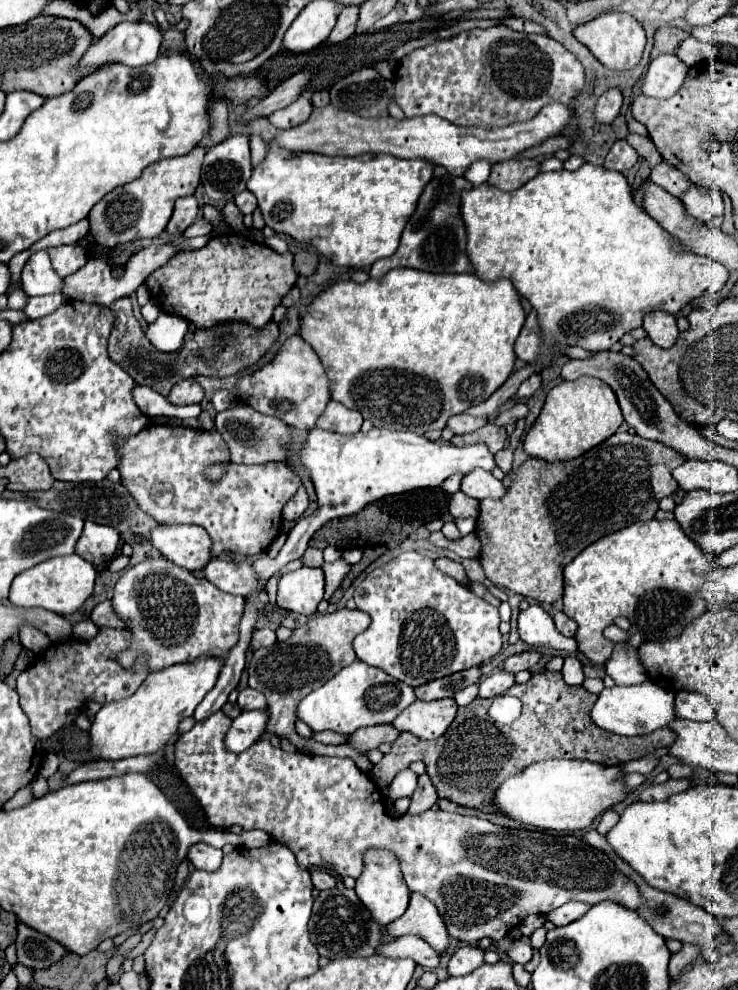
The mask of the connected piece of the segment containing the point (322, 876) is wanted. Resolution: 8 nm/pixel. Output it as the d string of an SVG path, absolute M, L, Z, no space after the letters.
M314 868L310 870L310 876L312 876L312 884L318 888L318 890L328 890L328 888L334 888L336 886L336 878L320 868Z

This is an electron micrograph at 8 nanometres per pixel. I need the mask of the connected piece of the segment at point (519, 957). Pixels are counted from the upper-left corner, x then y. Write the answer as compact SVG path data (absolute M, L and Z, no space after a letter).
M522 938L522 940L518 940L518 942L512 942L512 946L510 946L510 950L508 950L508 956L512 958L512 962L518 962L518 964L530 962L530 958L532 958L530 940L528 940L528 938Z

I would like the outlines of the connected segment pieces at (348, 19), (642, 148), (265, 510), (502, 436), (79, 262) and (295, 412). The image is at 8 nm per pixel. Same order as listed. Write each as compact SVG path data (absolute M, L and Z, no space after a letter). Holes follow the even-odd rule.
M346 6L342 10L342 14L338 16L338 22L336 22L336 26L330 32L330 36L328 36L326 42L328 44L338 44L340 40L346 40L354 32L356 20L358 20L358 6Z
M628 134L628 136L626 136L626 142L632 144L632 148L636 148L636 152L638 152L644 160L648 160L650 168L654 168L654 166L662 160L662 156L660 156L660 152L656 150L656 146L654 146L654 142L650 140L650 136Z
M148 426L138 436L128 440L118 440L118 452L122 462L118 472L122 476L124 488L132 494L136 504L150 514L156 522L190 522L202 526L212 540L212 558L222 552L254 556L266 552L268 546L282 530L282 506L290 500L292 494L300 488L300 478L286 464L268 462L268 464L232 464L226 442L218 432L192 430L184 426ZM226 462L228 470L220 482L206 482L204 470L208 464Z
M486 422L476 432L464 434L464 436L454 436L450 442L456 444L456 446L470 446L470 444L482 442L482 444L486 444L490 448L490 452L496 454L498 450L504 448L506 438L508 438L508 434L506 434L506 430L502 426L496 426L494 422Z
M68 244L68 246L56 246L56 248L48 248L50 256L52 256L52 264L56 268L56 272L60 272L60 276L70 276L76 270L80 270L86 260L88 254L76 246L76 244Z
M300 336L288 338L282 346L276 358L266 364L264 368L244 376L238 382L238 398L252 408L256 408L262 414L276 416L284 420L288 426L310 430L316 426L316 420L320 412L324 412L330 398L330 380L312 350L310 344L306 344Z

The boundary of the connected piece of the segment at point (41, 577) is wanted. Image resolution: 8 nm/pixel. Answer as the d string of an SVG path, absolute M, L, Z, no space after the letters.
M78 554L70 556L60 556L60 558L50 558L44 564L36 564L24 572L20 572L10 588L10 602L14 606L22 608L46 608L52 610L60 616L68 616L76 612L84 600L92 594L94 590L94 580L96 580L96 570L90 562L80 558Z

